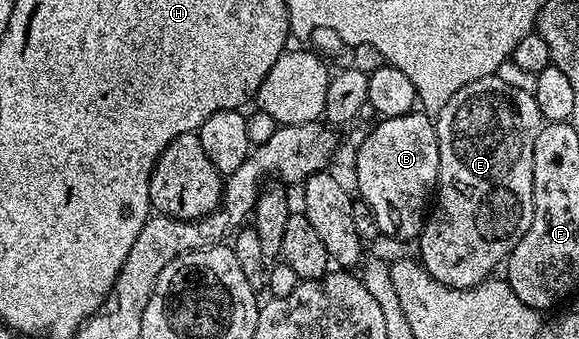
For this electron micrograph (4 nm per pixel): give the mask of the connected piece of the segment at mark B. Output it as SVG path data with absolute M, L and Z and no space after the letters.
M413 111L398 118L383 117L378 123L363 139L358 158L354 161L354 173L358 176L357 196L374 212L378 232L383 238L395 237L398 241L413 242L422 231L428 216L426 204L429 201L431 204L438 184L438 131L435 122L422 111Z

